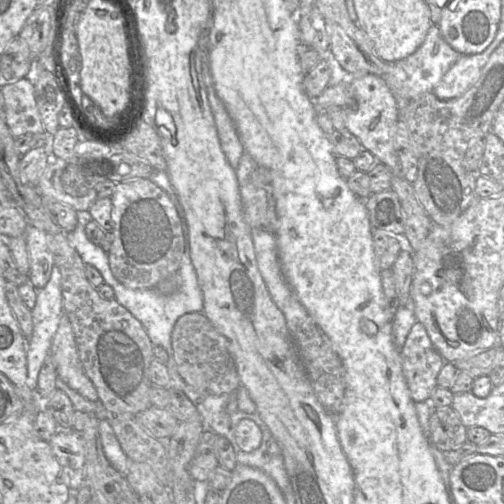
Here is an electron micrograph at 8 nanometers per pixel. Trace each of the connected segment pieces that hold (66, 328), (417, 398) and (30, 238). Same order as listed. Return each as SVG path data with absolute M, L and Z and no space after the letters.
M65 313L53 338L50 356L64 383L89 401L98 401L98 393L82 367L72 324Z
M416 322L401 351L402 371L414 402L430 402L445 359L434 347L424 325Z
M28 225L25 240L30 261L29 282L35 289L42 289L49 281L55 265L53 255L40 229Z

